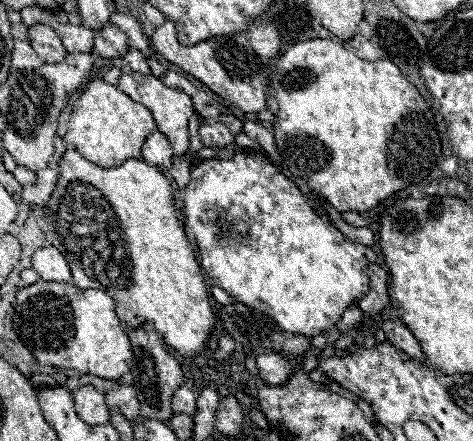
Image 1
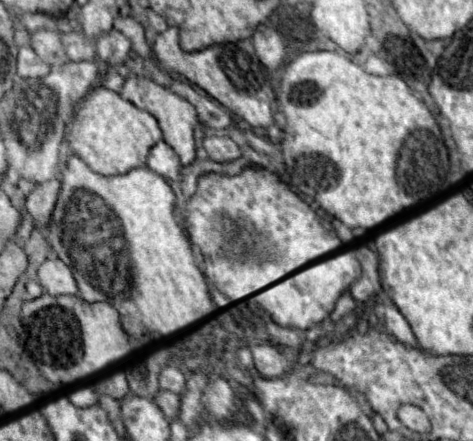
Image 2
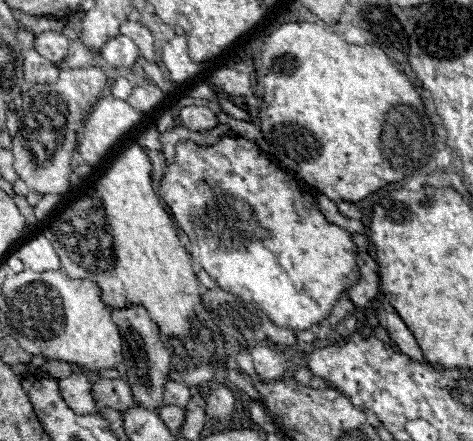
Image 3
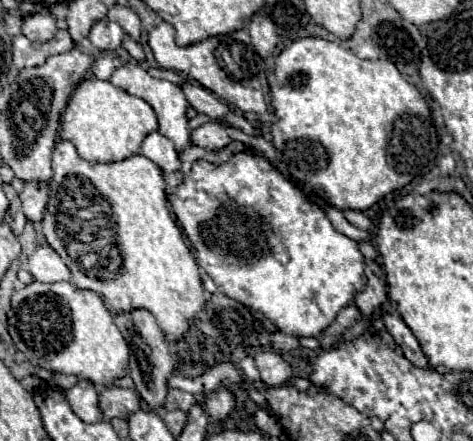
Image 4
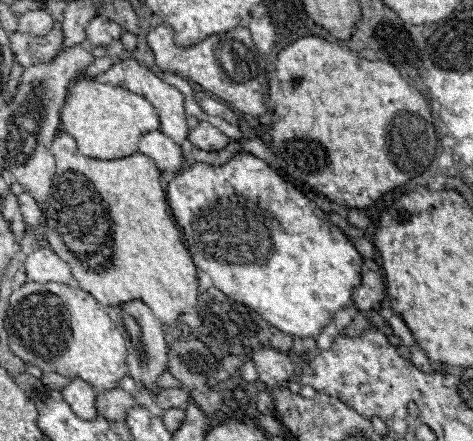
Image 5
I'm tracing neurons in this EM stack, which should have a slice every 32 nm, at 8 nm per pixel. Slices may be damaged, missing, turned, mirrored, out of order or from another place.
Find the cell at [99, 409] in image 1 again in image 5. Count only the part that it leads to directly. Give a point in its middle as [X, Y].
[83, 400]

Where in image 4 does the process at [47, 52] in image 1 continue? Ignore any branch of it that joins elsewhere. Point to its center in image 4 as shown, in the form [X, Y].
[41, 29]

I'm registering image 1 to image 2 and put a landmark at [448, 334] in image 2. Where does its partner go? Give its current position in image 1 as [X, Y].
[458, 352]

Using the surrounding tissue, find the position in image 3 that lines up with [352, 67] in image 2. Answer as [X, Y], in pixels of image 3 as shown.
[331, 38]

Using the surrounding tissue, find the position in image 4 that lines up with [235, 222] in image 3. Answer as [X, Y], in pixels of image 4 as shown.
[245, 234]

